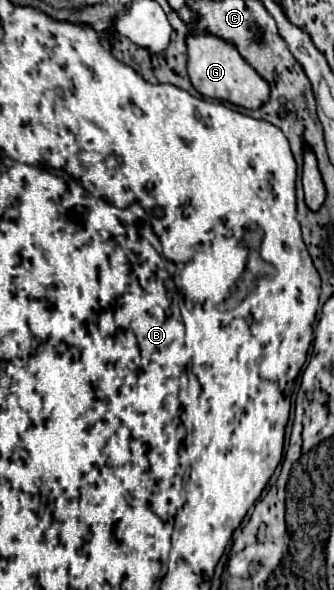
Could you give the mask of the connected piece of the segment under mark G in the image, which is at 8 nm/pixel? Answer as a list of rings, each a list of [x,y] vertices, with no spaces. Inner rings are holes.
[[[211,34],[189,36],[187,48],[189,48],[189,62],[187,62],[189,78],[199,94],[207,98],[225,100],[235,106],[243,106],[247,110],[255,110],[269,100],[269,84],[225,40]]]

